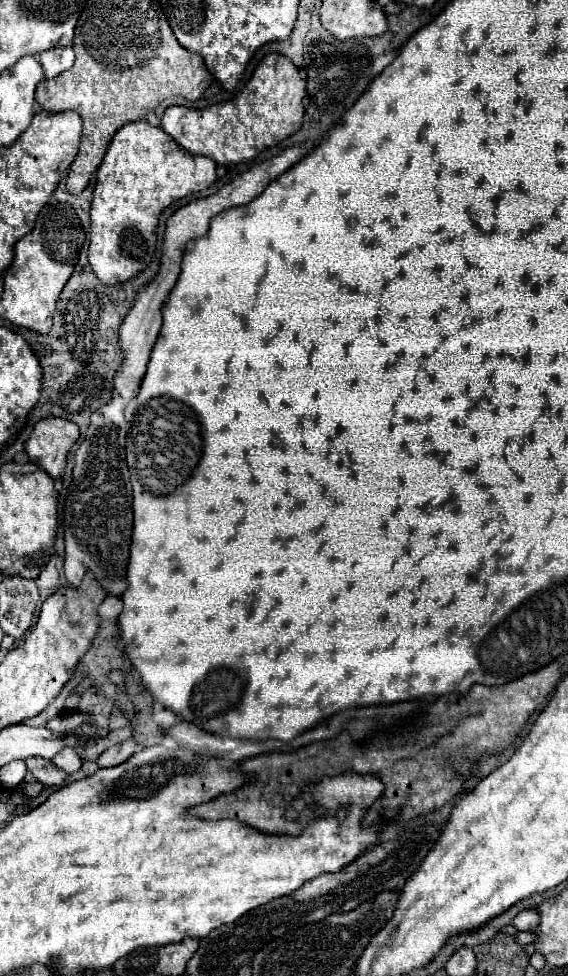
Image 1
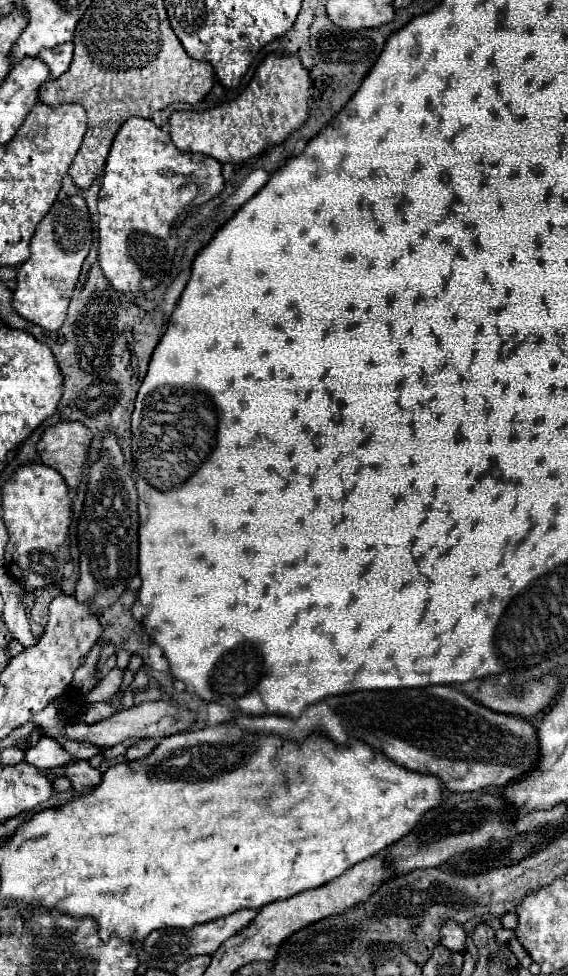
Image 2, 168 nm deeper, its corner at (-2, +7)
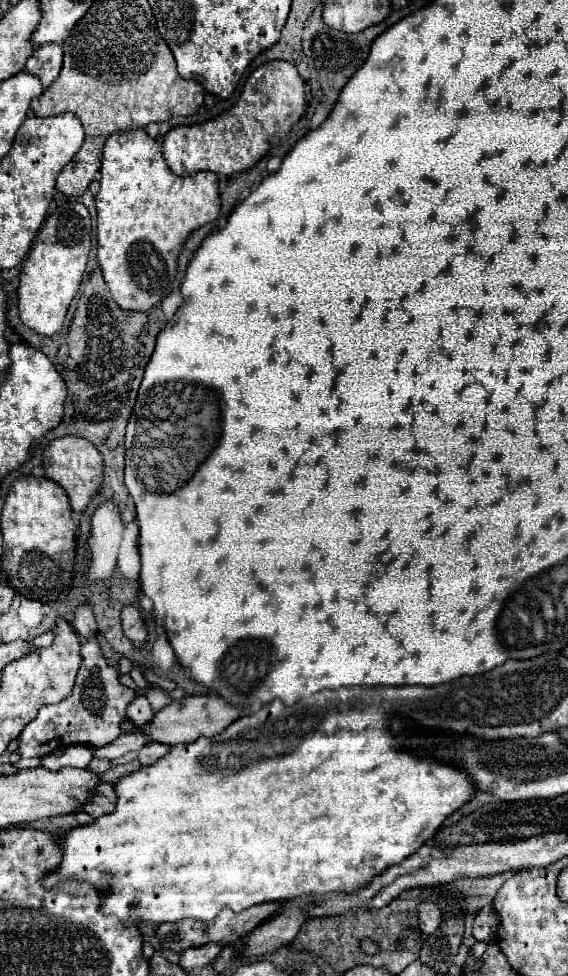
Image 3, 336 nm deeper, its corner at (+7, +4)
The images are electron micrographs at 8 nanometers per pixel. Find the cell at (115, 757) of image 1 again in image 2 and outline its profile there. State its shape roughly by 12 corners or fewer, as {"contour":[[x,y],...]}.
{"contour":[[139,738],[127,748],[127,760],[147,756],[155,748],[155,740]]}

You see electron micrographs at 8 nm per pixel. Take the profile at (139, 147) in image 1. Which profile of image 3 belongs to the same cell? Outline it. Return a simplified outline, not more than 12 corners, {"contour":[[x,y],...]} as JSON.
{"contour":[[144,129],[108,137],[98,263],[118,307],[174,285],[218,177],[176,177]]}

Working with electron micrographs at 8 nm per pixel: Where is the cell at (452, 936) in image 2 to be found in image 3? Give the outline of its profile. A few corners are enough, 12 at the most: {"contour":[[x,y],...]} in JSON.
{"contour":[[420,903],[418,919],[424,933],[434,933],[442,921],[436,903]]}

